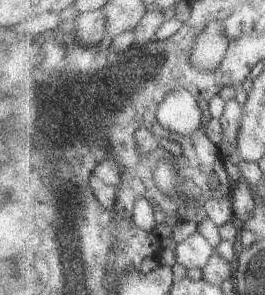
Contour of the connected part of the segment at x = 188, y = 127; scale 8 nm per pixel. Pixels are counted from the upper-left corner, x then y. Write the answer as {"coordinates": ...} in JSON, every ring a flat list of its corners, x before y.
{"coordinates":[[176,89,161,102,156,113,157,130,175,136,191,136,204,129,199,98,189,90]]}

